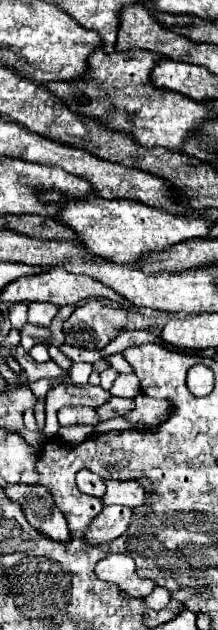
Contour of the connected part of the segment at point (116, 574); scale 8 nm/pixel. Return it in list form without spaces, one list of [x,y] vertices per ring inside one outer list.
[[[111,554],[95,567],[99,579],[117,584],[125,595],[147,597],[157,583],[153,579],[137,579],[135,561],[127,554]]]

